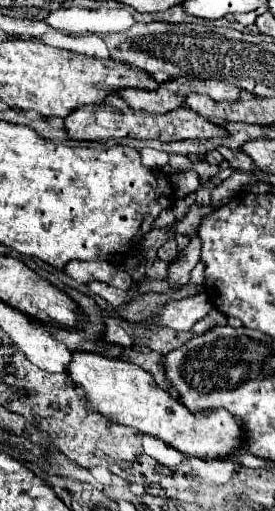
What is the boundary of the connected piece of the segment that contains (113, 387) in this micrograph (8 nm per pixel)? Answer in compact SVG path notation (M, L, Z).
M72 352L66 374L74 386L84 388L88 404L104 418L130 426L140 434L156 436L186 456L224 458L240 448L242 428L238 428L238 420L228 410L212 410L198 416L192 414L180 400L172 398L166 390L156 388L152 374L138 364L96 352Z

